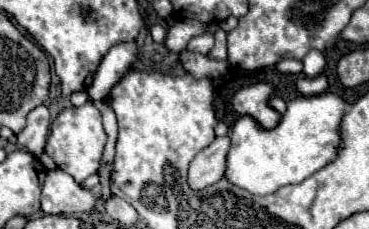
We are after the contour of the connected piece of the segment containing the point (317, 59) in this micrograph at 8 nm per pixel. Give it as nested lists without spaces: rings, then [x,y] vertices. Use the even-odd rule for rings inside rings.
[[[311,50],[305,58],[303,58],[303,74],[307,78],[315,78],[323,72],[325,66],[325,56],[319,50]]]

